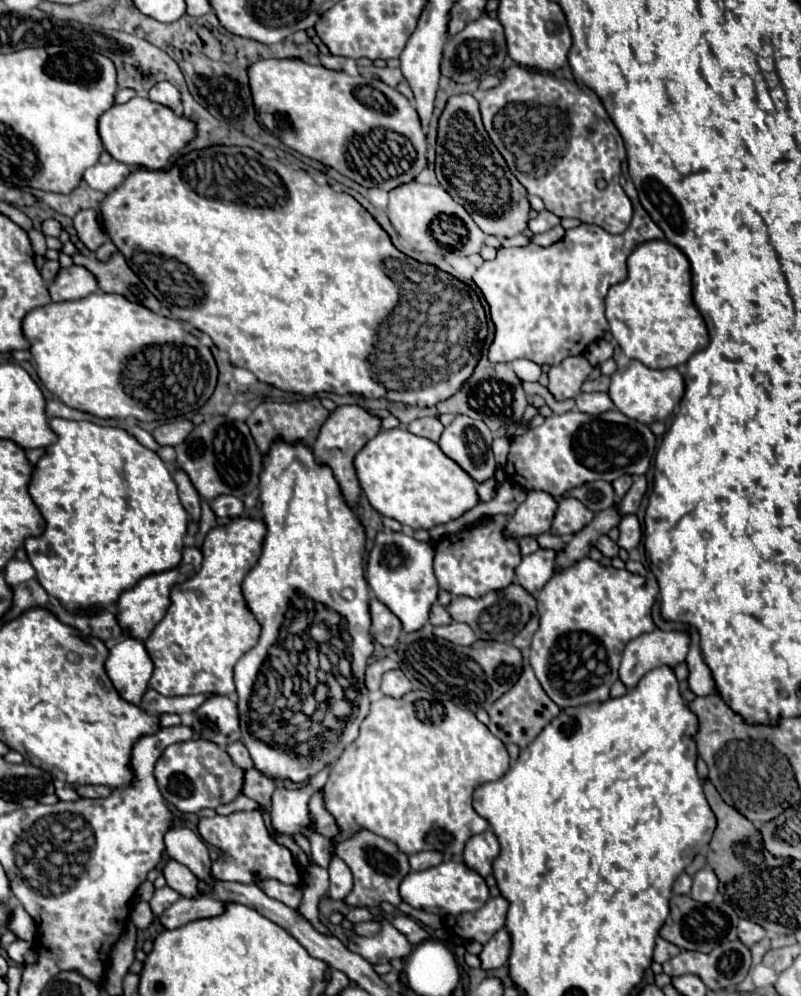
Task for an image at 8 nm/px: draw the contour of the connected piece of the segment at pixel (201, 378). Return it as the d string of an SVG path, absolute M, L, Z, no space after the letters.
M97 291L97 293L91 293L91 295L87 295L83 299L77 299L77 301L61 301L61 303L49 303L45 307L37 307L37 309L27 313L27 317L23 321L23 333L31 341L31 355L33 355L35 363L37 363L37 375L43 381L43 385L53 395L57 395L65 405L69 405L73 409L79 409L79 411L85 411L85 413L91 413L95 417L113 417L113 419L133 417L137 421L171 421L171 419L179 419L179 417L185 417L185 415L195 413L197 409L201 409L209 401L209 397L213 395L215 385L217 385L219 371L217 371L217 365L215 365L215 359L213 359L209 347L201 345L197 337L187 333L179 321L163 317L159 313L153 313L153 311L145 309L143 305L131 303L125 297L115 295L115 293Z

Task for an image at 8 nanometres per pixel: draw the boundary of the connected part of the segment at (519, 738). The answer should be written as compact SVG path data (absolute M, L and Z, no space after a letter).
M525 663L523 673L517 681L517 685L513 685L513 689L509 689L509 693L505 693L503 697L499 697L491 707L489 707L489 731L499 737L505 745L515 743L519 749L525 749L535 737L537 733L541 733L541 729L559 715L559 707L549 701L547 693L541 689L537 677L533 675L529 663Z

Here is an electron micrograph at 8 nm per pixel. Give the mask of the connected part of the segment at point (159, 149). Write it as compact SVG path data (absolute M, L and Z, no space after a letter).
M133 97L125 105L113 105L99 117L99 135L105 149L113 159L143 169L165 169L169 159L191 143L197 135L197 127L187 117L177 117L169 107L153 103L149 99Z

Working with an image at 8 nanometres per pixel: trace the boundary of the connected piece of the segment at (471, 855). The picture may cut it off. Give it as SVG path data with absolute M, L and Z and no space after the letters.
M487 829L479 835L473 835L467 841L463 861L471 869L475 869L481 877L487 877L491 873L491 863L497 855L499 855L499 841L497 841L495 833L491 829Z

